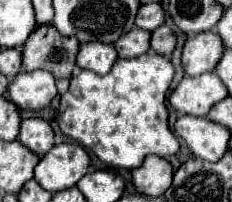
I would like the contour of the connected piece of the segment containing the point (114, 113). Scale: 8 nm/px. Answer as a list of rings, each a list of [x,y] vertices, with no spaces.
[[[151,50],[137,58],[119,58],[105,76],[83,70],[71,78],[69,90],[61,96],[57,110],[59,128],[109,168],[133,170],[149,154],[169,158],[179,150],[179,140],[167,124],[165,106],[173,74],[173,64]]]

